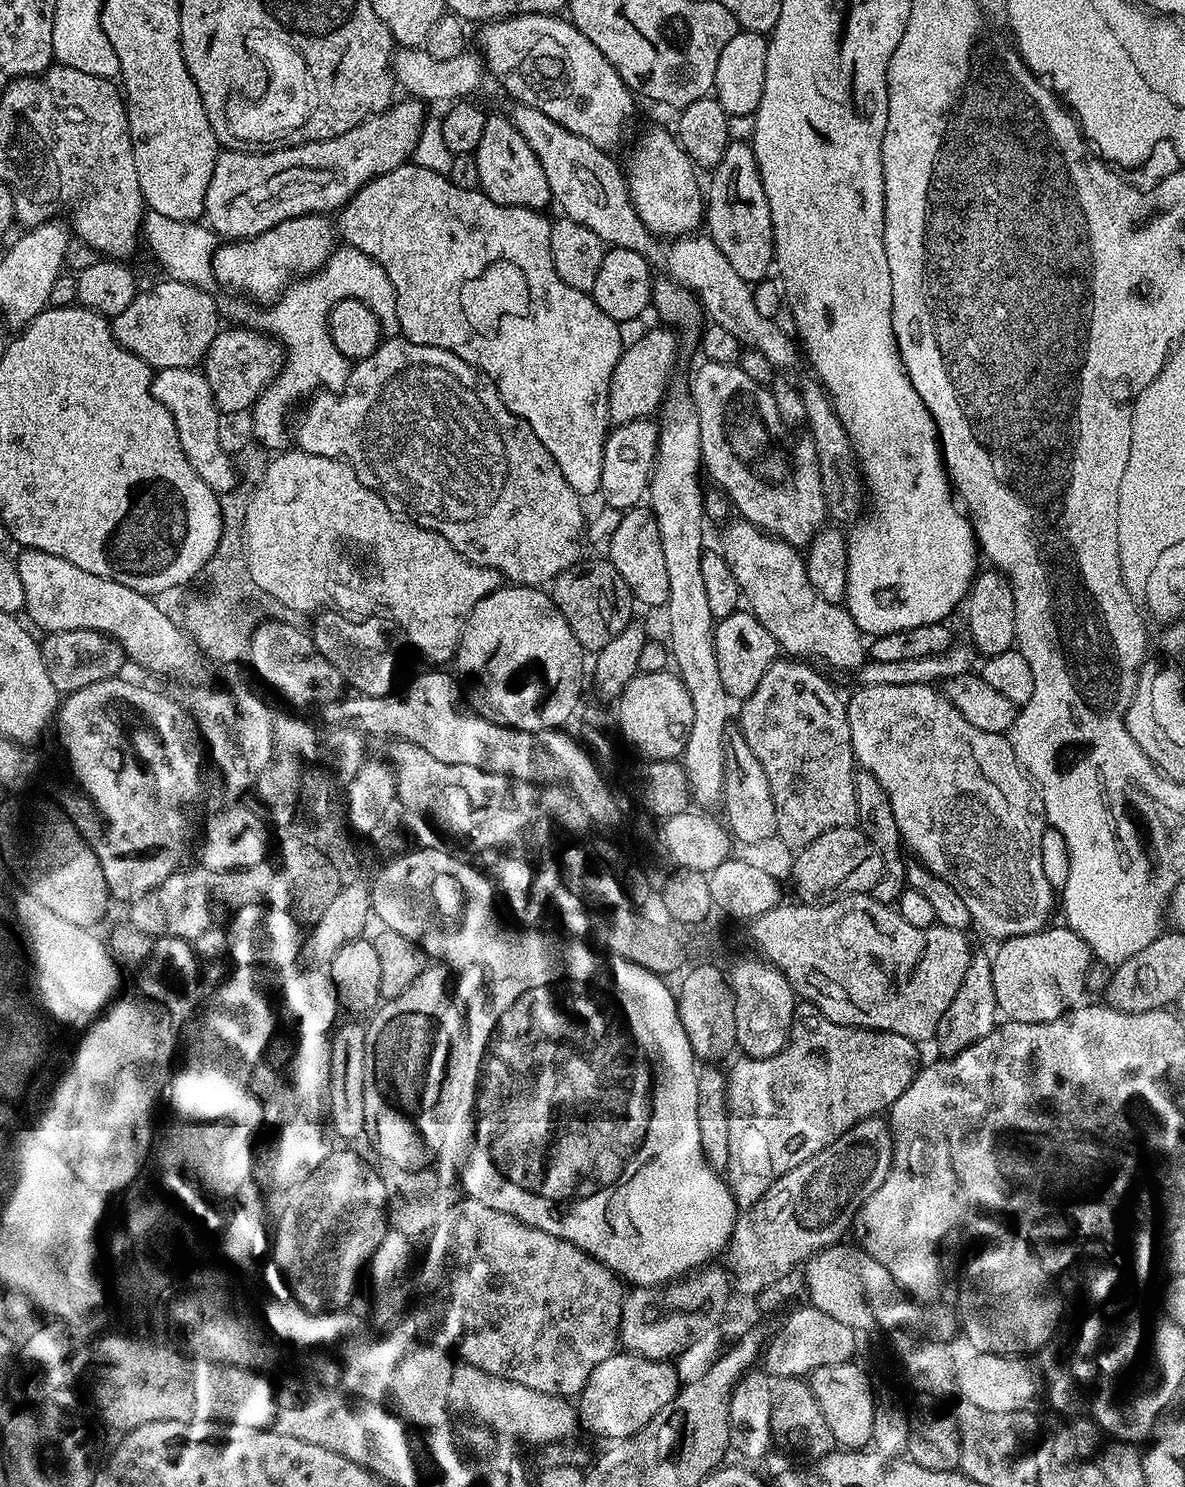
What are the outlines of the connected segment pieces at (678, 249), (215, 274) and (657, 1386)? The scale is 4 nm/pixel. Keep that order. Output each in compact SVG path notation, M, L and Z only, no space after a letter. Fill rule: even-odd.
M689 234L673 239L669 244L672 245L664 252L664 268L668 271L665 273L696 294L707 319L730 330L730 334L734 334L734 338L738 338L744 348L756 348L773 370L792 374L796 363L802 360L797 343L779 328L776 320L758 314L754 306L753 285L732 269L726 254L714 246L712 237L707 234Z
M313 214L310 216L299 216L290 218L286 222L278 222L270 230L266 230L257 236L249 236L247 240L234 240L224 242L212 253L212 278L217 285L232 287L236 292L242 292L249 301L259 302L267 306L297 278L312 275L318 271L328 260L332 253L334 241L332 241L332 224L327 215Z
M618 1350L606 1358L606 1362L594 1366L594 1374L590 1374L578 1397L578 1420L583 1431L585 1428L596 1436L605 1436L605 1441L615 1442L627 1440L642 1430L642 1426L646 1426L646 1422L650 1422L666 1402L676 1397L678 1383L674 1365L666 1360L651 1360Z

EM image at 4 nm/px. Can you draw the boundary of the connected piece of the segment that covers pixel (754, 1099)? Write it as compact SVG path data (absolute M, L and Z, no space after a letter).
M807 1002L797 1003L796 1015L792 1018L792 1032L788 1036L788 1043L784 1049L778 1054L774 1054L770 1058L740 1058L740 1061L731 1069L727 1069L728 1093L726 1094L726 1106L728 1107L728 1151L726 1153L726 1161L728 1160L728 1173L726 1179L728 1188L732 1192L733 1198L736 1199L737 1205L741 1209L746 1209L754 1202L758 1202L758 1198L762 1198L762 1194L766 1194L766 1190L770 1190L770 1186L778 1178L782 1178L782 1174L786 1174L790 1170L794 1170L794 1166L798 1166L802 1162L806 1162L806 1158L810 1158L814 1154L818 1154L818 1150L826 1150L826 1146L830 1146L830 1142L834 1142L842 1134L846 1134L846 1130L850 1130L856 1125L858 1120L865 1120L867 1116L875 1116L891 1109L894 1101L906 1090L906 1086L910 1086L910 1082L916 1077L918 1071L918 1063L920 1052L917 1041L910 1038L902 1038L902 1034L890 1034L889 1032L879 1032L878 1030L870 1030L869 1028L851 1028L850 1026L842 1026L830 1022L816 1011L813 1004Z

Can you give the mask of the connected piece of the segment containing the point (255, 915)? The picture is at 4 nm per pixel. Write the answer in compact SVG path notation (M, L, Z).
M267 904L242 906L242 910L232 913L227 925L228 954L233 965L242 968L265 966L284 968L302 956L301 925L292 915L281 908L269 908Z

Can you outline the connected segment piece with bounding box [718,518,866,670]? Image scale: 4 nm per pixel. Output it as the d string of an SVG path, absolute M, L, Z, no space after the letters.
M735 519L725 526L718 551L726 566L730 566L734 582L738 582L746 608L748 604L747 611L774 634L789 657L821 660L832 668L859 669L866 659L866 636L847 607L826 602L810 586L804 557L792 545L755 528L749 520Z

